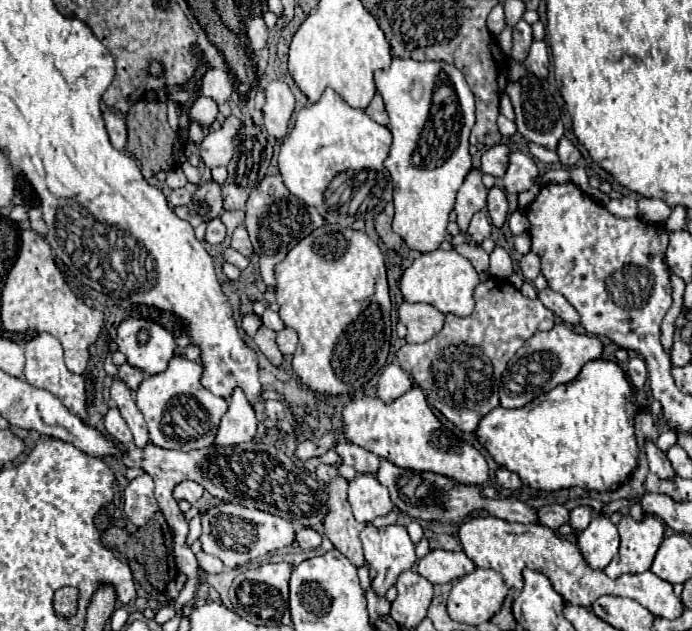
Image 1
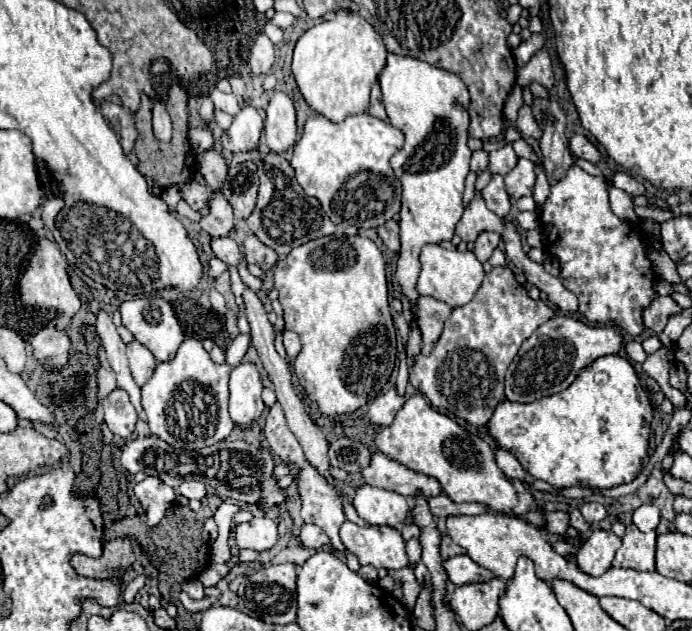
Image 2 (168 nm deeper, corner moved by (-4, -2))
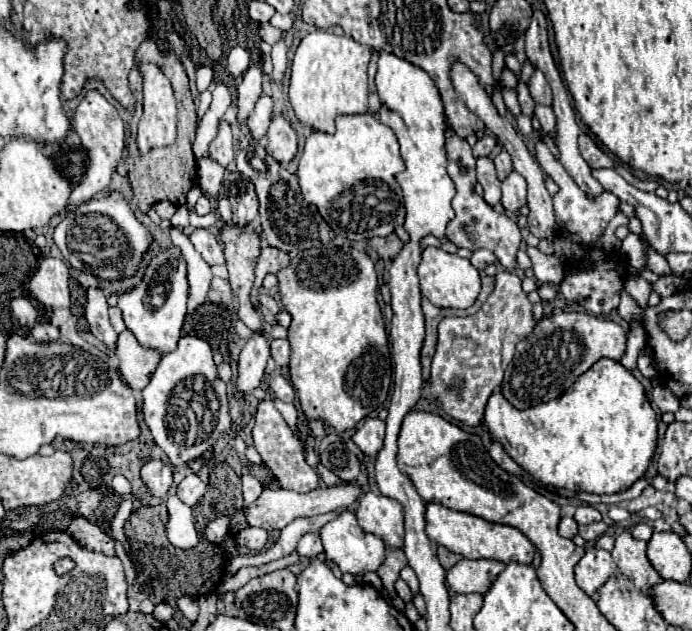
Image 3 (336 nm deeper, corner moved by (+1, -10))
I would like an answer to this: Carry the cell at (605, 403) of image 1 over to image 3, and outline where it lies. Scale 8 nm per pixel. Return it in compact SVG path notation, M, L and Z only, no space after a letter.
M599 359L561 397L525 411L515 409L501 391L495 391L485 407L485 423L493 439L497 439L505 451L541 483L555 489L587 491L595 495L627 491L645 475L657 447L657 415L645 389L629 369L613 359Z

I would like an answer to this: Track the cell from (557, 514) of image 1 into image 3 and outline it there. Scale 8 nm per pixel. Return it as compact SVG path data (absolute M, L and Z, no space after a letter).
M599 521L599 523L589 523L589 525L581 525L579 527L579 535L585 539L585 541L595 541L597 537L601 537L603 533L607 533L609 525L605 521Z

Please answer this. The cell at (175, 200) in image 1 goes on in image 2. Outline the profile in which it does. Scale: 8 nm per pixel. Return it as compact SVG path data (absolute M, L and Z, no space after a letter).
M198 181L186 183L186 185L180 189L180 195L182 195L182 199L184 199L194 211L200 211L200 209L208 203L208 191L206 191L206 187L200 185Z

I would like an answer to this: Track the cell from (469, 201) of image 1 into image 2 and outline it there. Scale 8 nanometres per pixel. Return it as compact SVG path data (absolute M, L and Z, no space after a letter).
M484 149L474 151L472 153L472 161L470 161L470 171L474 171L476 175L480 175L480 173L486 171L486 167L488 167L488 153Z

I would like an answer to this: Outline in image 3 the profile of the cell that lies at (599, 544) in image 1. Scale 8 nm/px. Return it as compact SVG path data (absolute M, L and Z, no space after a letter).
M589 547L581 561L575 565L575 579L577 585L587 593L593 595L615 571L615 563L609 551Z

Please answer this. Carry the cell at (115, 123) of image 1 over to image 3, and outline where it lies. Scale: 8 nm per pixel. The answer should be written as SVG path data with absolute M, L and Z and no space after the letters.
M87 91L85 97L81 99L75 111L75 131L79 133L81 147L89 155L89 165L87 165L87 173L84 174L83 180L73 188L69 207L81 203L83 199L91 199L95 193L103 191L109 185L111 175L117 167L117 161L123 157L123 149L125 149L125 125L117 109L99 91Z

